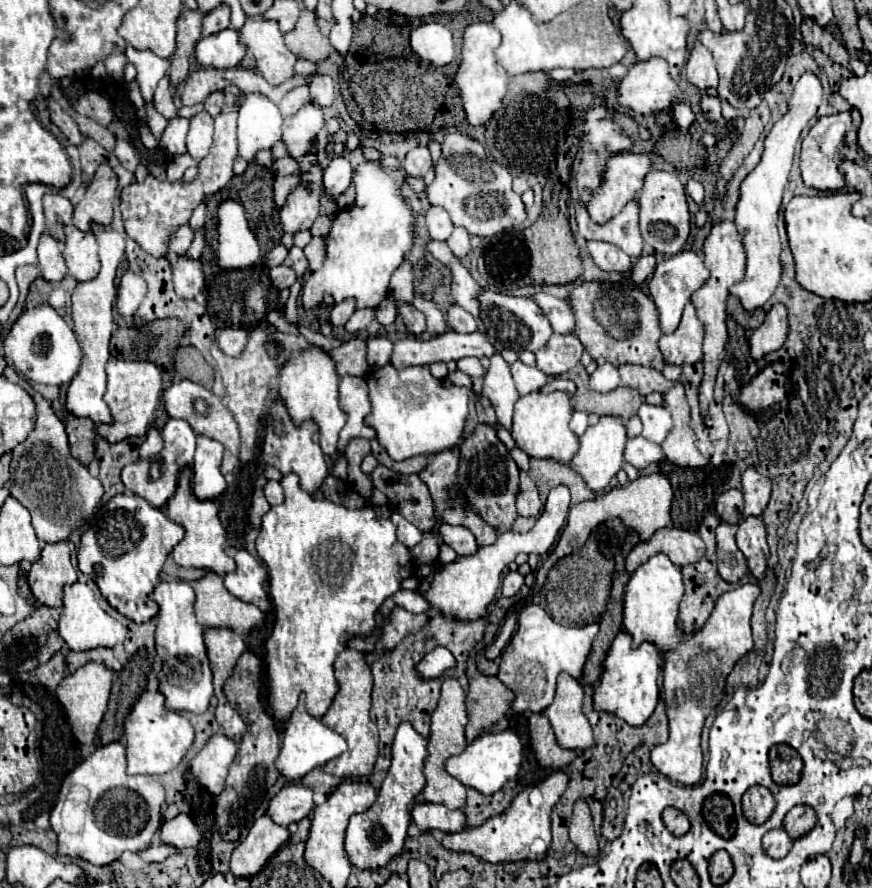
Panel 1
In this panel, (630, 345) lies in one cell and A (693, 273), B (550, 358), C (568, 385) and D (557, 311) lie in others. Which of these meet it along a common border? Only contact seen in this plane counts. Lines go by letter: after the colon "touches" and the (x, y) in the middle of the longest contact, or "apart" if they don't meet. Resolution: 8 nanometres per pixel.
A: touches (657, 311)
B: touches (580, 341)
C: apart
D: touches (574, 315)

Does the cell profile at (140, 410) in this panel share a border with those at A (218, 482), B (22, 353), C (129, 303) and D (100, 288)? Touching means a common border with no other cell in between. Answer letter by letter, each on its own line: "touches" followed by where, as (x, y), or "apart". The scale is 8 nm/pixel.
A: apart
B: apart
C: apart
D: touches (103, 396)

